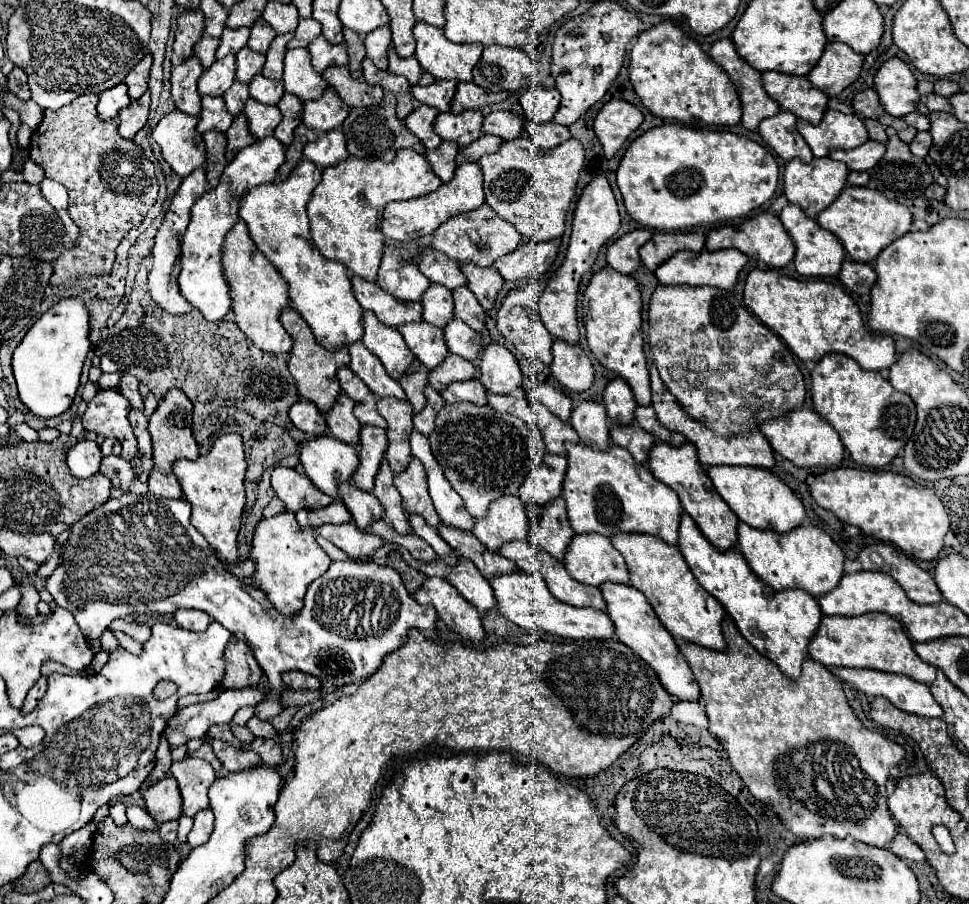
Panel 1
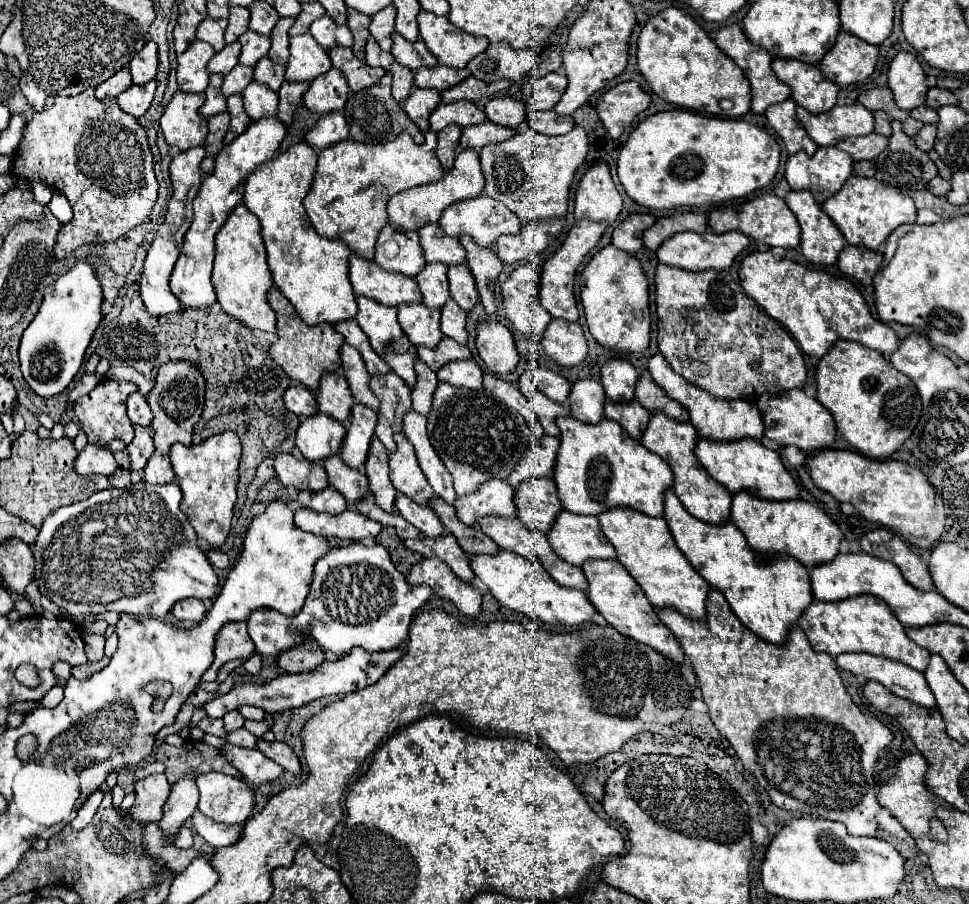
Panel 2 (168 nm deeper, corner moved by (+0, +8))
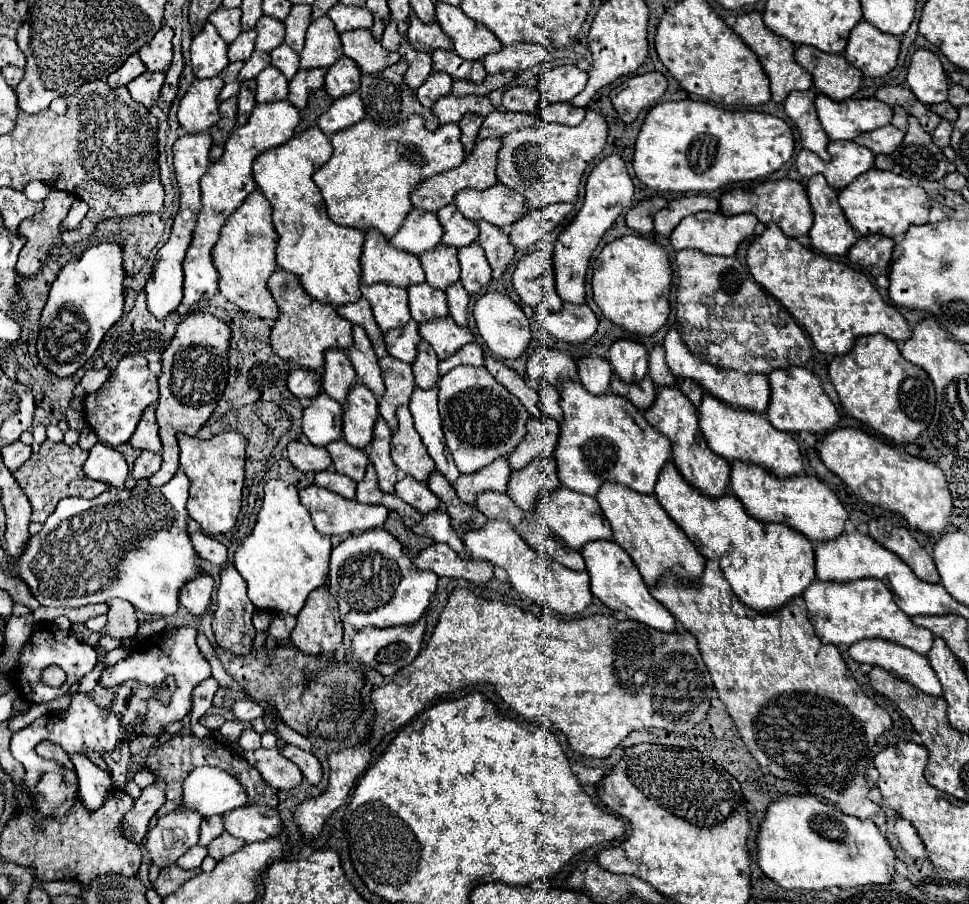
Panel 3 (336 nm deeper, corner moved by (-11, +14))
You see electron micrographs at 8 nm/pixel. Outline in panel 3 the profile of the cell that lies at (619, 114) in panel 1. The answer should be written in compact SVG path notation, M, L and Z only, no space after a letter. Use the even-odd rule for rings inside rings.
M648 72L624 80L612 88L610 100L624 124L632 124L644 108L650 108L666 92L666 78L660 72Z

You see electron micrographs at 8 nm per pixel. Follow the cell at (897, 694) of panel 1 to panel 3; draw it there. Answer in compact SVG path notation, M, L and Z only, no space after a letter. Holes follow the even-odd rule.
M862 640L852 644L848 652L856 662L880 666L890 674L902 680L908 680L924 694L942 696L940 682L936 680L936 674L932 672L928 658L918 652L912 652L910 648L898 646L894 642L884 642L884 640Z

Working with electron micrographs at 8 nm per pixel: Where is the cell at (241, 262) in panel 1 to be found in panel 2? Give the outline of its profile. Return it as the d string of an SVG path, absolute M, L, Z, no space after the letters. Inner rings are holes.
M239 204L229 214L227 222L215 236L213 286L223 312L247 324L251 330L257 328L275 334L275 312L267 304L267 290L273 286L273 278L267 268L267 254L261 238L259 218L249 208L245 208L245 204Z

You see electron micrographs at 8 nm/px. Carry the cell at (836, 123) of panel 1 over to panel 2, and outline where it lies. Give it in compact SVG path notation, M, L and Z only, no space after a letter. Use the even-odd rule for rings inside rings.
M861 104L833 106L831 110L819 114L811 114L809 110L797 106L797 118L817 146L835 146L843 138L865 136L873 132L875 126L873 112Z

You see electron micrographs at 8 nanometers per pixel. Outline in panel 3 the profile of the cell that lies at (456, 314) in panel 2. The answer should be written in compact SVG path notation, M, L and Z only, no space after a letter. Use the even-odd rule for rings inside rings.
M460 282L452 284L448 290L446 290L446 298L448 298L448 308L450 308L450 316L454 318L454 322L458 326L466 326L466 306L468 306L468 292L464 290L464 286Z

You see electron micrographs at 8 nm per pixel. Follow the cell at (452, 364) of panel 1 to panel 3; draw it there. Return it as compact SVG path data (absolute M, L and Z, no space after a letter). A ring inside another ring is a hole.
M440 318L440 320L430 320L420 324L420 336L426 342L430 342L438 360L450 358L454 352L458 352L462 346L474 340L468 328L458 326L452 318Z

